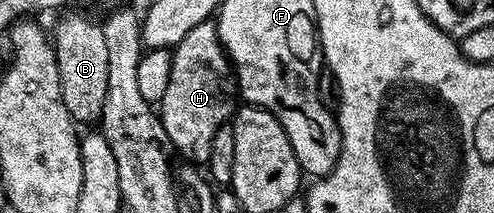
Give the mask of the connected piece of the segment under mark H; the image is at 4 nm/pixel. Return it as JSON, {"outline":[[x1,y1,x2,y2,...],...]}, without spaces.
{"outline":[[209,20,200,23,200,27,192,27,192,31,188,31,188,35,184,35,184,39,180,39,180,43,174,46,169,57,170,74,167,75,166,86,162,89,162,109,160,105,162,126,177,156,179,153,182,159,190,163,209,162,212,138,222,125,227,124,233,118,236,112,234,100,237,102,240,97,234,67,229,57,226,56,226,49,222,46,217,24]]}

